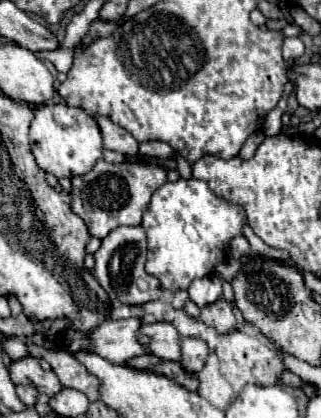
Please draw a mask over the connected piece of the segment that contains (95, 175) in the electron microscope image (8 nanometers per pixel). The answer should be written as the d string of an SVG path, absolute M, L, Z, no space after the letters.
M97 161L97 165L83 177L71 179L73 189L73 213L77 213L89 227L93 237L107 237L119 225L141 225L141 217L149 207L151 195L159 185L167 181L167 171L157 165L141 163L107 163Z

